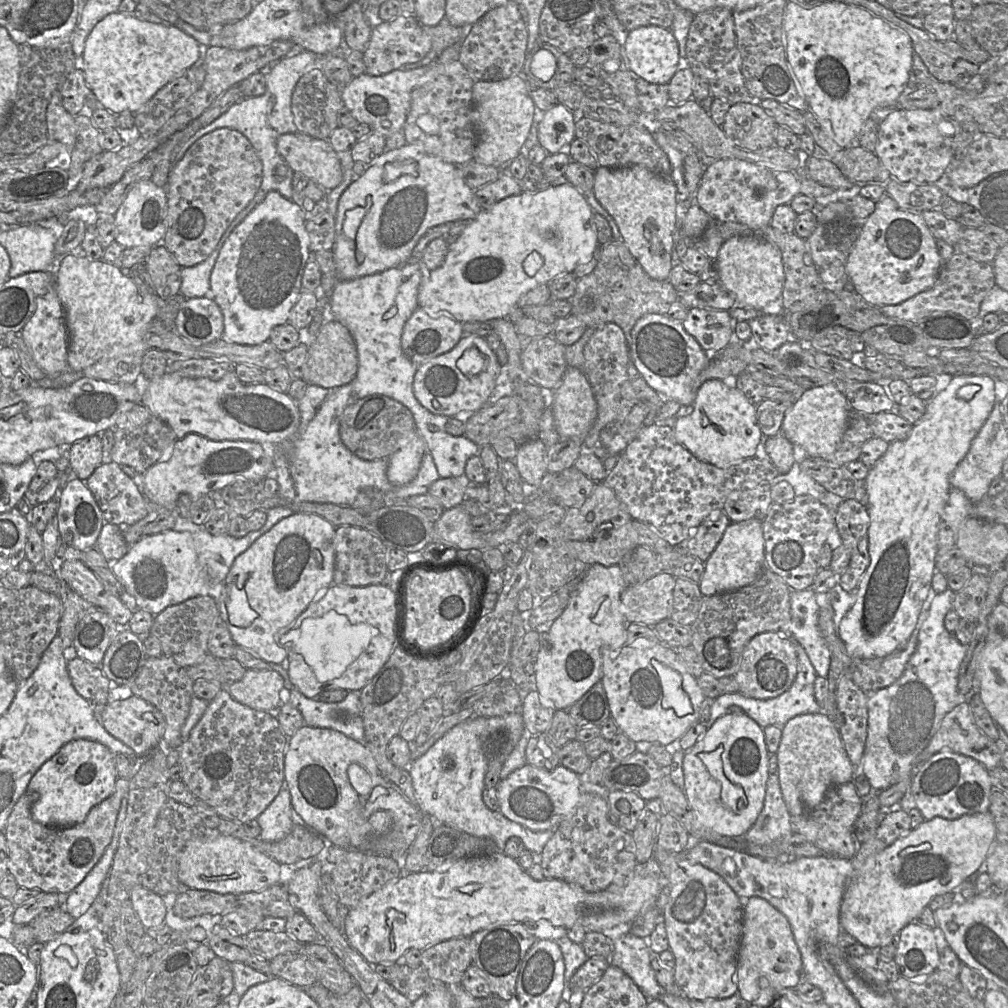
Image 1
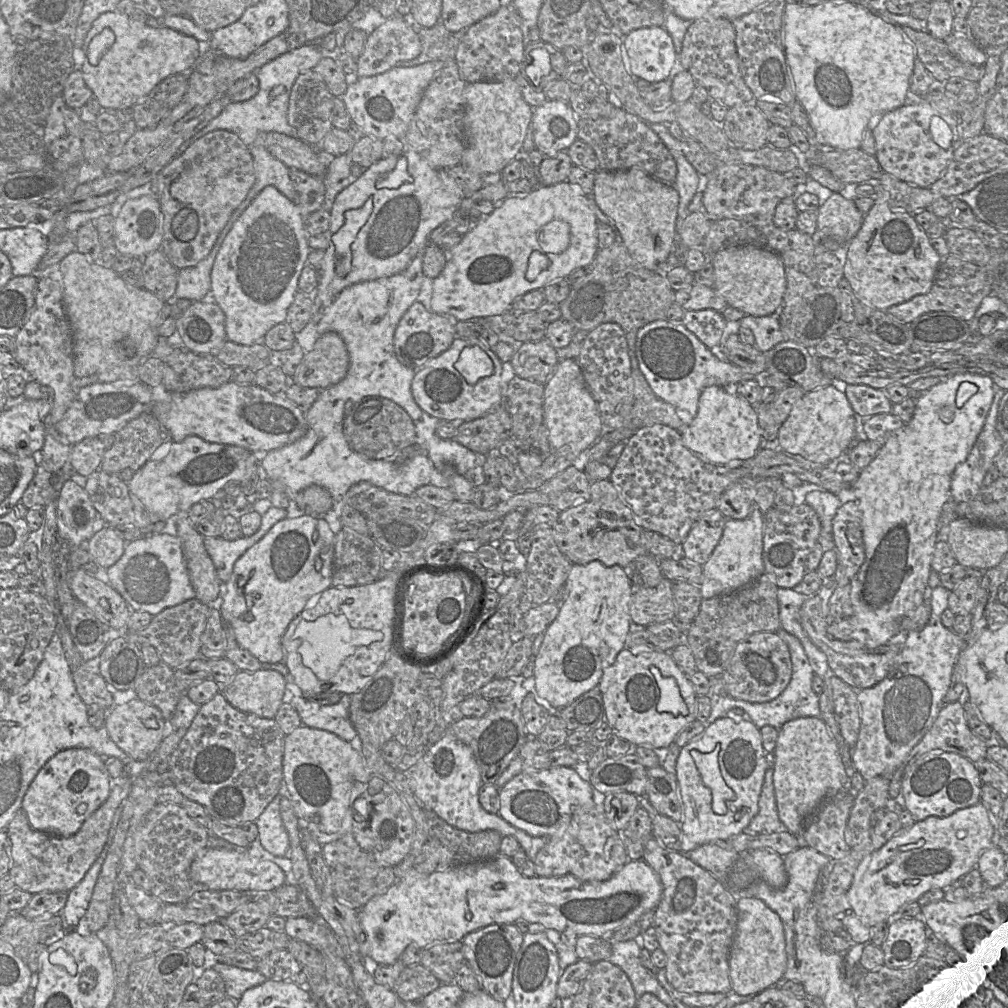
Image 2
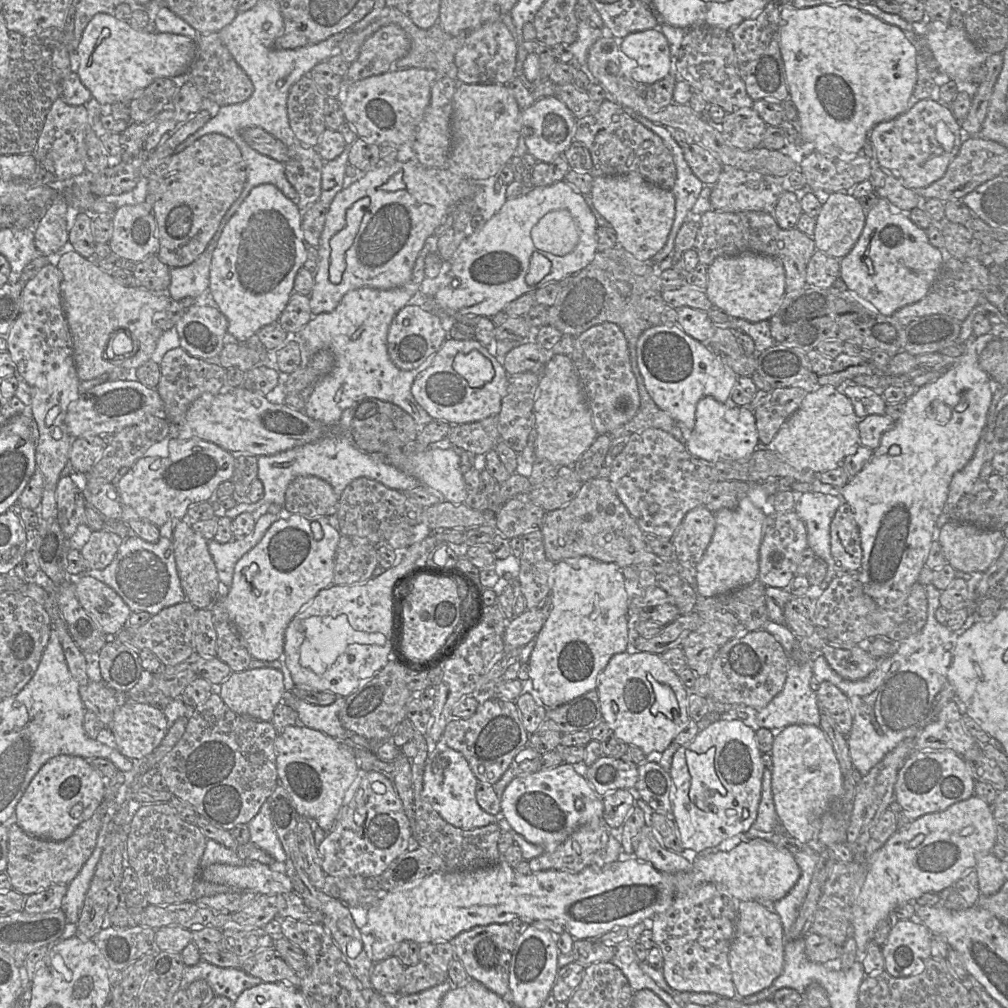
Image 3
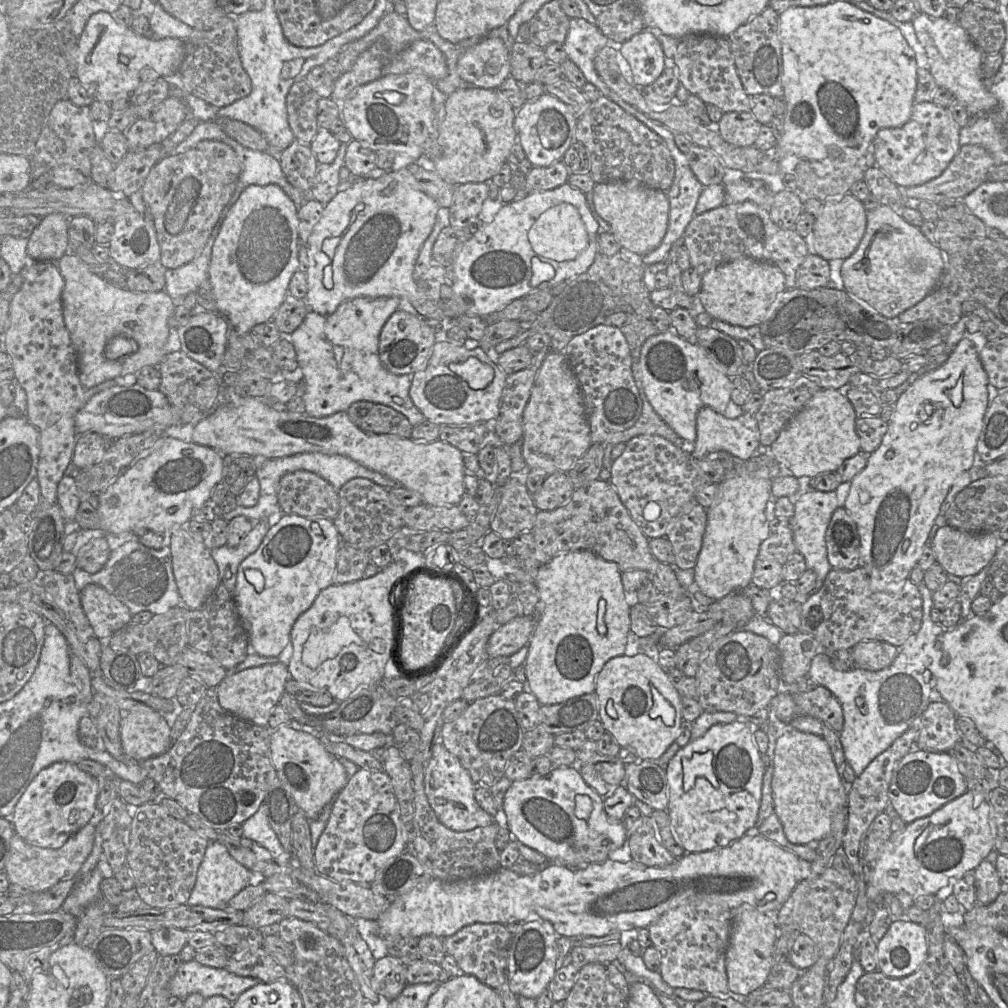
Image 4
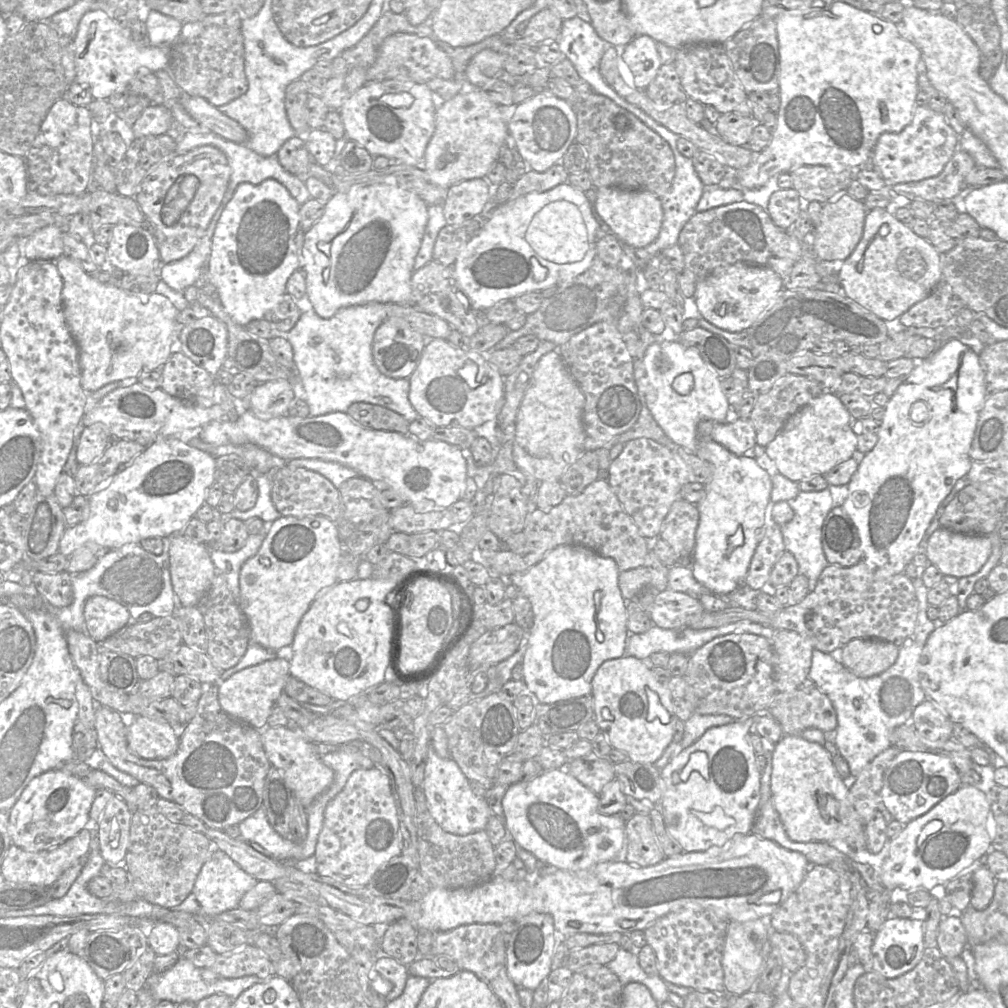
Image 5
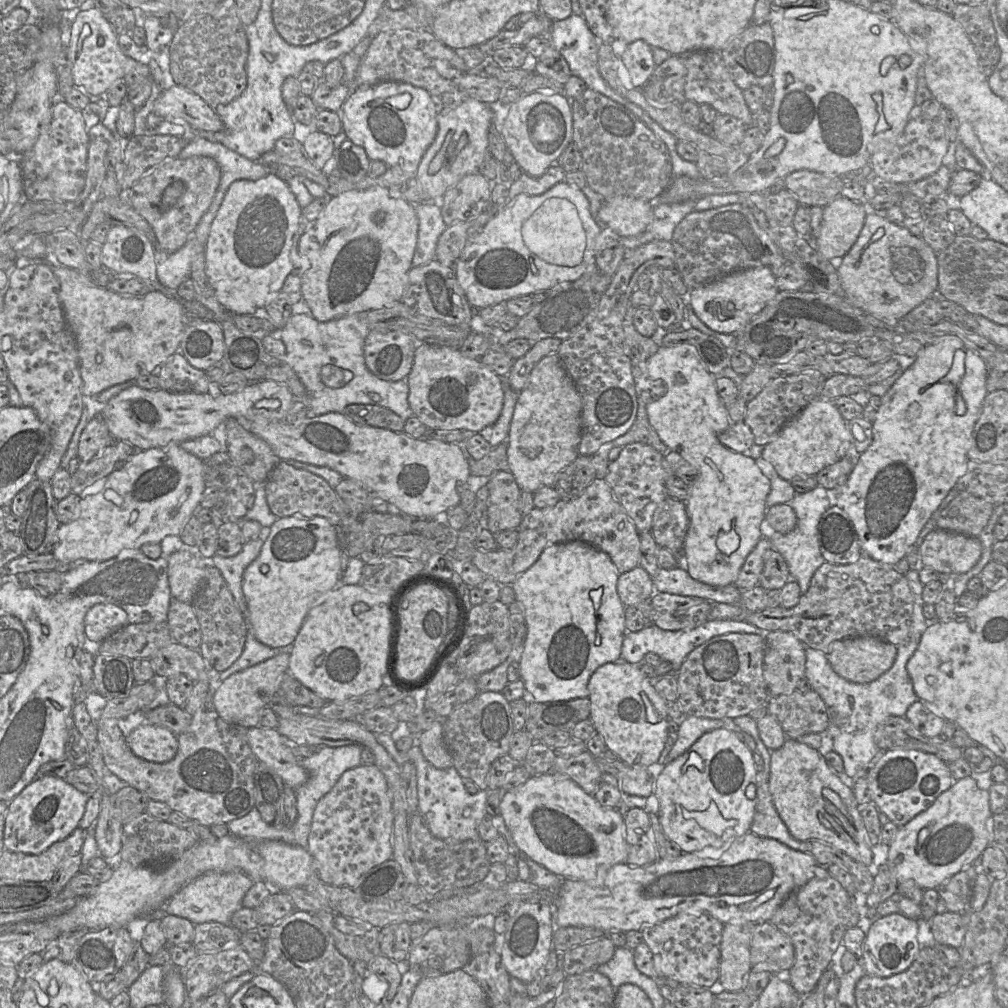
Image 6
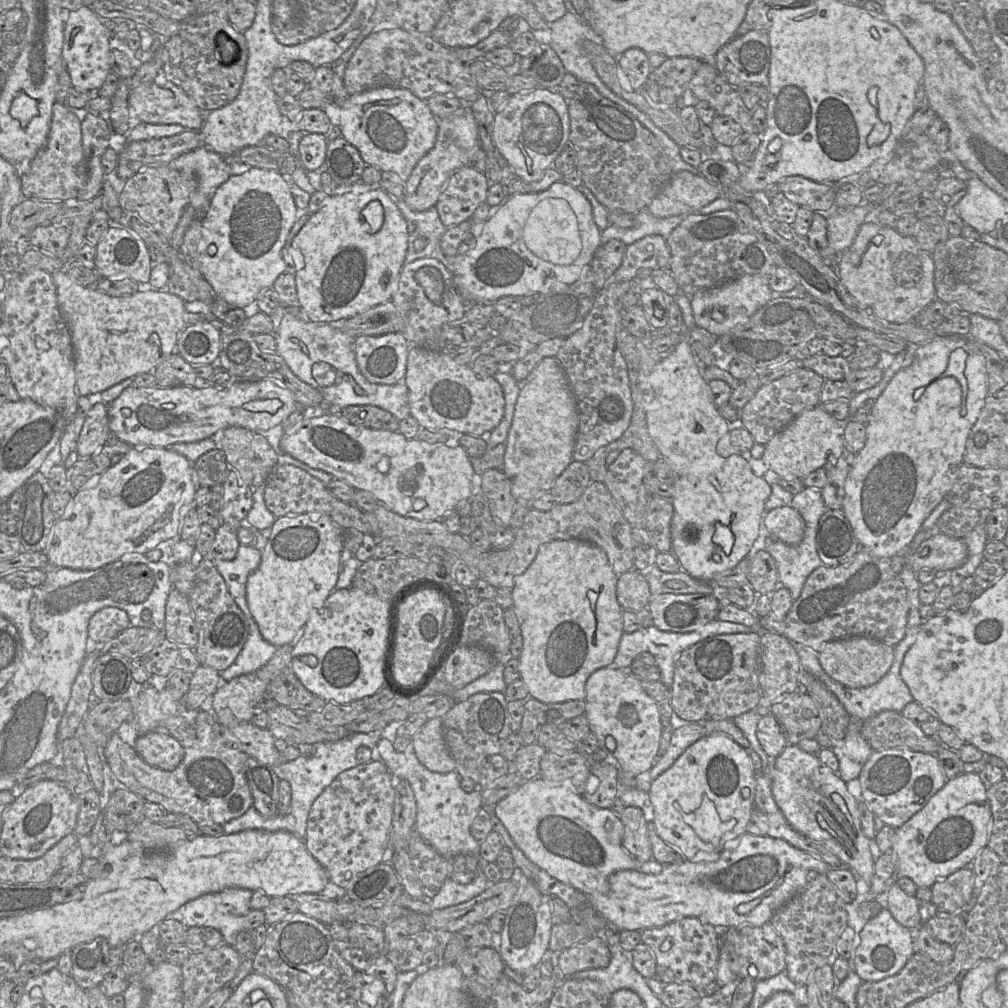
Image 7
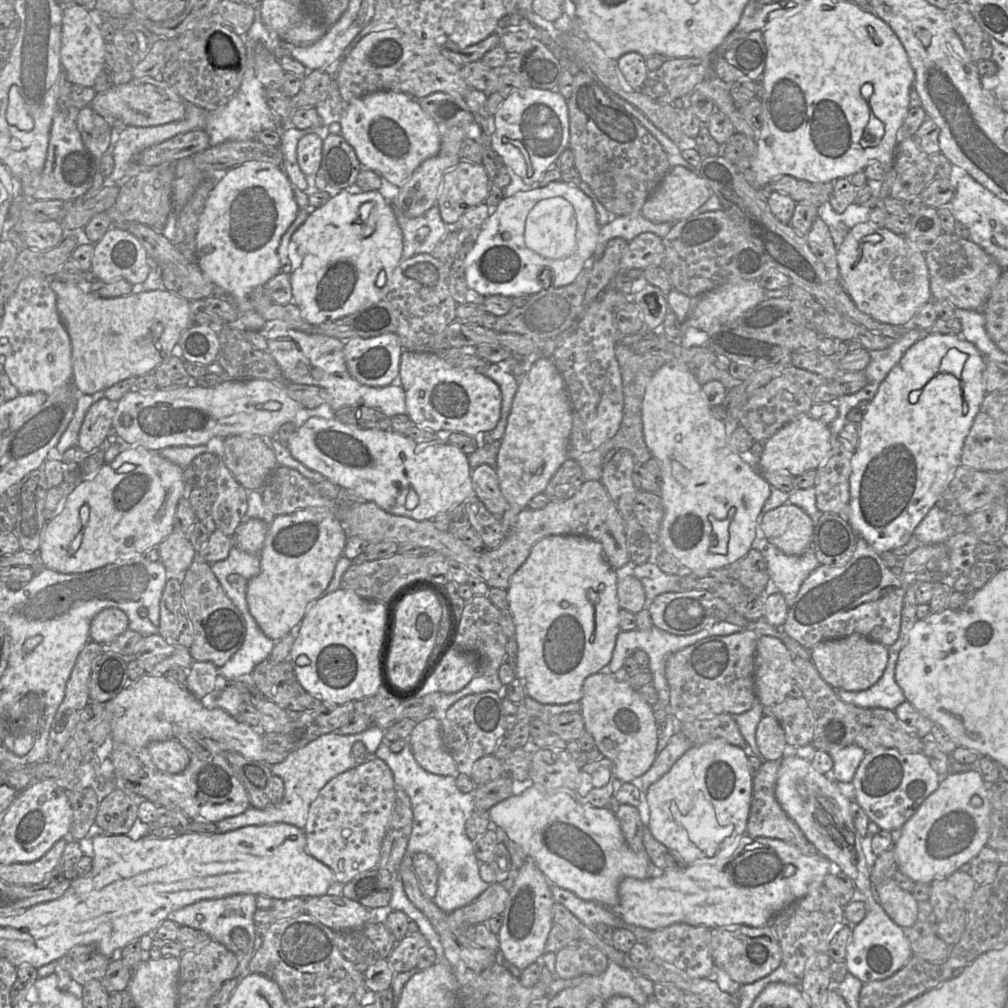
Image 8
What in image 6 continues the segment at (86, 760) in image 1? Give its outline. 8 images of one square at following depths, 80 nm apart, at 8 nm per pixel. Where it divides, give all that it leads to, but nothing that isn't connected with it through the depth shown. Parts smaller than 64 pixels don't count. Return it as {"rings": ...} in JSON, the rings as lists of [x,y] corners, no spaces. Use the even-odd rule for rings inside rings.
{"rings":[[[35,778],[9,803],[4,827],[5,849],[39,855],[56,842],[64,840],[79,827],[89,796],[62,778]]]}

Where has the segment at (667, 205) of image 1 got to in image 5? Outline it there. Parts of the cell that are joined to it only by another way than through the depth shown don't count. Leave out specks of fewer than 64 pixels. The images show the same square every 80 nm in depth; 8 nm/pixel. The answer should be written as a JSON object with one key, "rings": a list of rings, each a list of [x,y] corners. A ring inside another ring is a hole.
{"rings":[[[613,187],[595,189],[594,212],[599,214],[621,243],[642,248],[658,237],[663,219],[660,197],[648,190],[623,190]]]}

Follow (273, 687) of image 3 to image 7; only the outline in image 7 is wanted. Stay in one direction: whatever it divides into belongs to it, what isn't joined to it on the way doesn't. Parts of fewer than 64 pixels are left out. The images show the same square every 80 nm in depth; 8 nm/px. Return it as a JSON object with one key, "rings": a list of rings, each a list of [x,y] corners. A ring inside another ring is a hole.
{"rings":[[[290,644],[277,647],[272,658],[262,668],[255,672],[242,675],[223,682],[210,701],[210,709],[216,720],[227,728],[233,728],[242,723],[251,722],[254,715],[254,709],[267,690],[271,679],[276,676],[282,669],[291,664],[292,647]]]}

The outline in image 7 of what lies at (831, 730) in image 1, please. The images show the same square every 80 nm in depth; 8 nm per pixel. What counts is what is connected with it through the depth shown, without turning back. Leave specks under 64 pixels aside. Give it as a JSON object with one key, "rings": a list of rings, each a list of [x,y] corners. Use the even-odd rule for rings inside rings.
{"rings":[[[788,744],[782,753],[773,759],[771,766],[772,795],[790,825],[803,836],[813,840],[836,855],[845,867],[856,877],[864,879],[870,886],[873,876],[874,861],[869,847],[869,839],[862,831],[858,801],[851,795],[847,783],[824,765],[817,754],[807,753],[797,744]]]}

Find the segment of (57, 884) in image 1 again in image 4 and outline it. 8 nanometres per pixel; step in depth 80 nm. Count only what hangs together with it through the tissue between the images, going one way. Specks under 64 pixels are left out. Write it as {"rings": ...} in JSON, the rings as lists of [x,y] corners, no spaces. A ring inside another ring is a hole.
{"rings":[[[95,822],[88,823],[57,849],[33,846],[14,833],[10,840],[4,868],[9,882],[26,890],[42,892],[59,881],[76,879],[83,863],[93,849],[95,830]]]}

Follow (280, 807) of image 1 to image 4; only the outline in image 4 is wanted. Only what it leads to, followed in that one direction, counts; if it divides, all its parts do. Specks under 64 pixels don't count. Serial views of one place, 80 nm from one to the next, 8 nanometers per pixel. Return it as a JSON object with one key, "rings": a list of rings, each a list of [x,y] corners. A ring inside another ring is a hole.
{"rings":[[[264,802],[254,815],[242,823],[242,828],[243,836],[266,848],[278,864],[289,865],[294,858],[292,853],[282,847],[276,833],[271,828],[268,821],[268,808]]]}

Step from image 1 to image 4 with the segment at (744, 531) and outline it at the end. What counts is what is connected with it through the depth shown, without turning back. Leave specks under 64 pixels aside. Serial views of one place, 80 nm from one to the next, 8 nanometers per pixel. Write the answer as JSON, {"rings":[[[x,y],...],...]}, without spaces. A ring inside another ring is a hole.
{"rings":[[[728,476],[719,483],[718,493],[707,509],[707,524],[701,550],[693,569],[699,591],[711,600],[719,600],[733,592],[740,592],[751,584],[754,564],[761,543],[768,536],[766,504],[771,498],[771,480],[751,476]]]}

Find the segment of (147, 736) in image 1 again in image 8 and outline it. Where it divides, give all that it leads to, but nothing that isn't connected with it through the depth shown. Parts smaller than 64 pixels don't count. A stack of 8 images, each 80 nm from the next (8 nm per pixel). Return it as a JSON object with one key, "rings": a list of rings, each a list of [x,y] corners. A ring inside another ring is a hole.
{"rings":[[[177,739],[151,742],[146,749],[155,767],[163,773],[179,774],[190,763],[190,753]]]}

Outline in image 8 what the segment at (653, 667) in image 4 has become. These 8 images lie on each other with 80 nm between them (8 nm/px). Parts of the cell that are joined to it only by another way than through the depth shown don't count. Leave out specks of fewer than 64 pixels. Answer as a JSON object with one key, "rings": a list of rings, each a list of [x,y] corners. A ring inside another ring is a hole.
{"rings":[[[623,669],[616,673],[598,672],[588,676],[583,683],[580,702],[585,731],[593,736],[596,748],[603,756],[614,763],[617,779],[621,783],[631,783],[648,771],[656,759],[658,729],[652,706],[639,696],[625,678]],[[606,738],[614,741],[613,748],[606,747]]]}

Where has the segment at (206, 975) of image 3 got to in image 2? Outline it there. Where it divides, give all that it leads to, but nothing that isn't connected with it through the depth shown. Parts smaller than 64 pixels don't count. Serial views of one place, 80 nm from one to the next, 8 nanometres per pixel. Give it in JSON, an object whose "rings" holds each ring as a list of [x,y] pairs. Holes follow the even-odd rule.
{"rings":[[[223,963],[215,964],[212,967],[224,979],[226,997],[232,1000],[239,1000],[247,989],[260,985],[267,980],[257,970],[247,970]]]}

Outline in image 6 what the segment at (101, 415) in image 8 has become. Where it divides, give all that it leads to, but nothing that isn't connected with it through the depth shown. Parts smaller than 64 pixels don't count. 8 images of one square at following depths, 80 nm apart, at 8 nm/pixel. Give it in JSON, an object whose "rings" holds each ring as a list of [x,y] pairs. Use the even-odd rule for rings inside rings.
{"rings":[[[101,415],[92,418],[81,432],[77,450],[78,458],[82,462],[92,460],[110,445],[111,436]]]}

